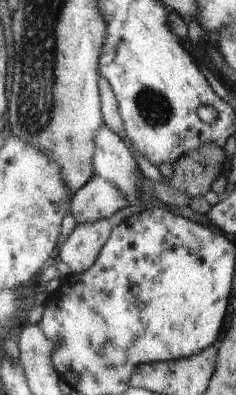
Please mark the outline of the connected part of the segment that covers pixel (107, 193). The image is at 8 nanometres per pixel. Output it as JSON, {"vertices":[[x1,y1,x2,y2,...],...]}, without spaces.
{"vertices":[[96,176,73,197,70,212,78,224,109,219,130,205,129,200,105,178]]}

